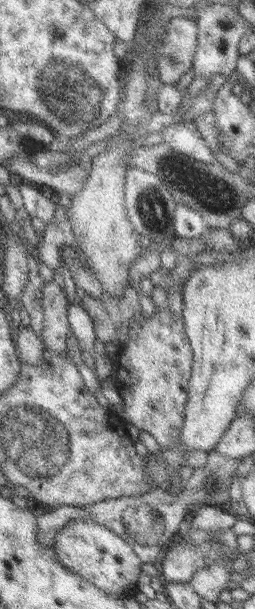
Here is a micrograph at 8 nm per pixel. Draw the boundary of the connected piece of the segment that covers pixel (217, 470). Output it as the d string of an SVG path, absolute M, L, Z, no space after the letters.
M209 449L207 464L202 468L194 468L188 479L182 481L180 492L176 492L176 494L152 488L145 493L131 497L109 498L82 508L57 506L48 512L36 513L36 541L40 543L40 547L48 549L52 546L58 530L64 528L68 522L72 522L72 519L90 519L90 522L100 524L114 532L116 536L120 536L121 540L131 547L142 564L154 565L162 546L170 544L174 540L181 519L188 517L193 509L204 505L216 507L218 504L222 504L222 506L218 506L220 508L227 507L230 500L228 497L229 484L236 480L232 477L232 472L236 473L236 460L224 458L216 454L213 449Z

